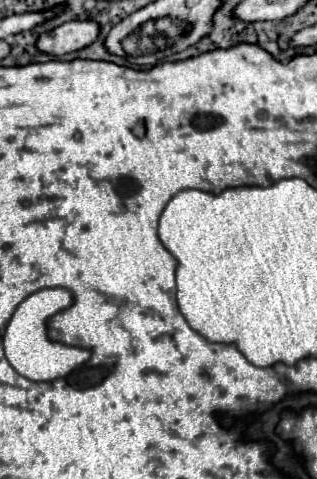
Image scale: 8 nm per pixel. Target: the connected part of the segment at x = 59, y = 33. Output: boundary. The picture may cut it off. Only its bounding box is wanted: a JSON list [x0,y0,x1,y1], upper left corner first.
[38,20,98,56]

